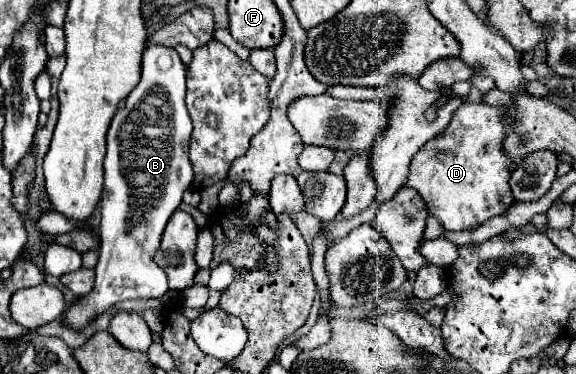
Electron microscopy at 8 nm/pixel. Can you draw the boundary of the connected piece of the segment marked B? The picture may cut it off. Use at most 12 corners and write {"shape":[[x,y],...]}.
{"shape":[[143,51],[107,131],[95,287],[79,329],[161,299],[161,231],[193,181],[185,65]]}

